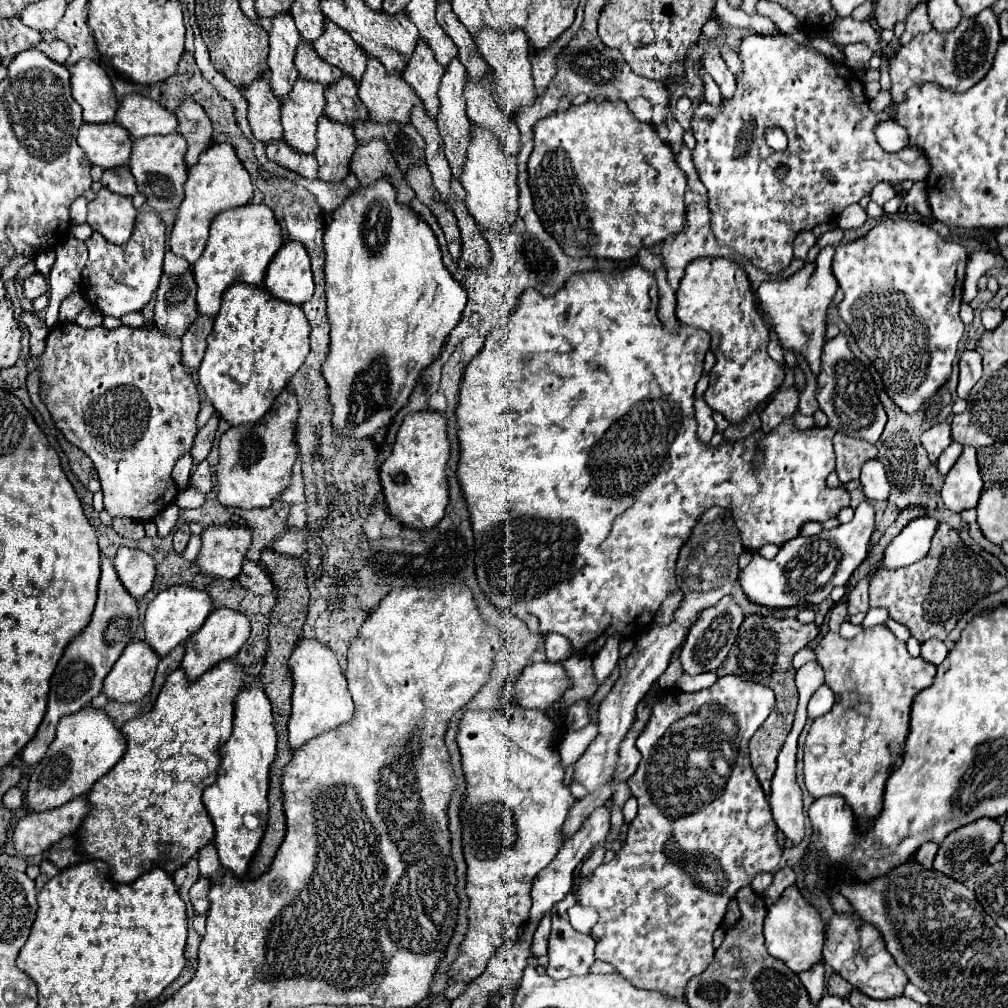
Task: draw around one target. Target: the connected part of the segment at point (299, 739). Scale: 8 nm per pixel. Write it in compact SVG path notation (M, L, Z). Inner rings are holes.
M302 638L290 658L290 668L294 678L294 692L292 714L288 722L288 740L292 750L296 750L308 740L320 736L322 732L338 728L340 724L348 724L348 720L352 720L354 716L354 704L338 660L328 646L316 640Z

